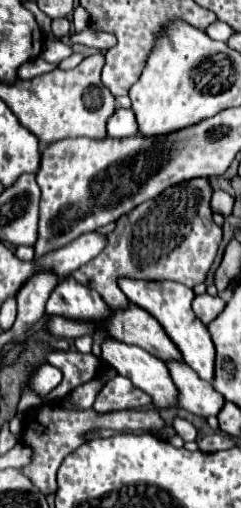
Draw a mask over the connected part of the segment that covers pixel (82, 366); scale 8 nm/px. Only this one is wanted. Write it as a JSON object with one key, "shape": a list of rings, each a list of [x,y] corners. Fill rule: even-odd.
{"shape":[[[47,352],[45,356],[47,364],[57,366],[63,372],[63,380],[57,388],[53,388],[43,402],[59,402],[65,398],[65,394],[69,390],[73,390],[75,386],[91,380],[97,376],[97,366],[99,366],[99,358],[95,358],[93,354],[81,354],[81,352]]]}

